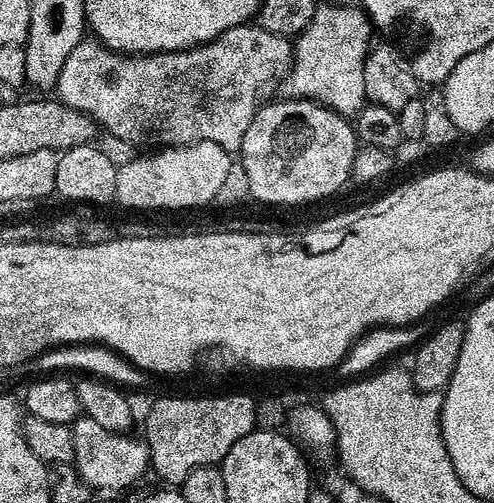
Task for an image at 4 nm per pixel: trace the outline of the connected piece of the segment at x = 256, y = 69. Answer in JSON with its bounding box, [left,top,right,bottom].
[56,25,294,153]

